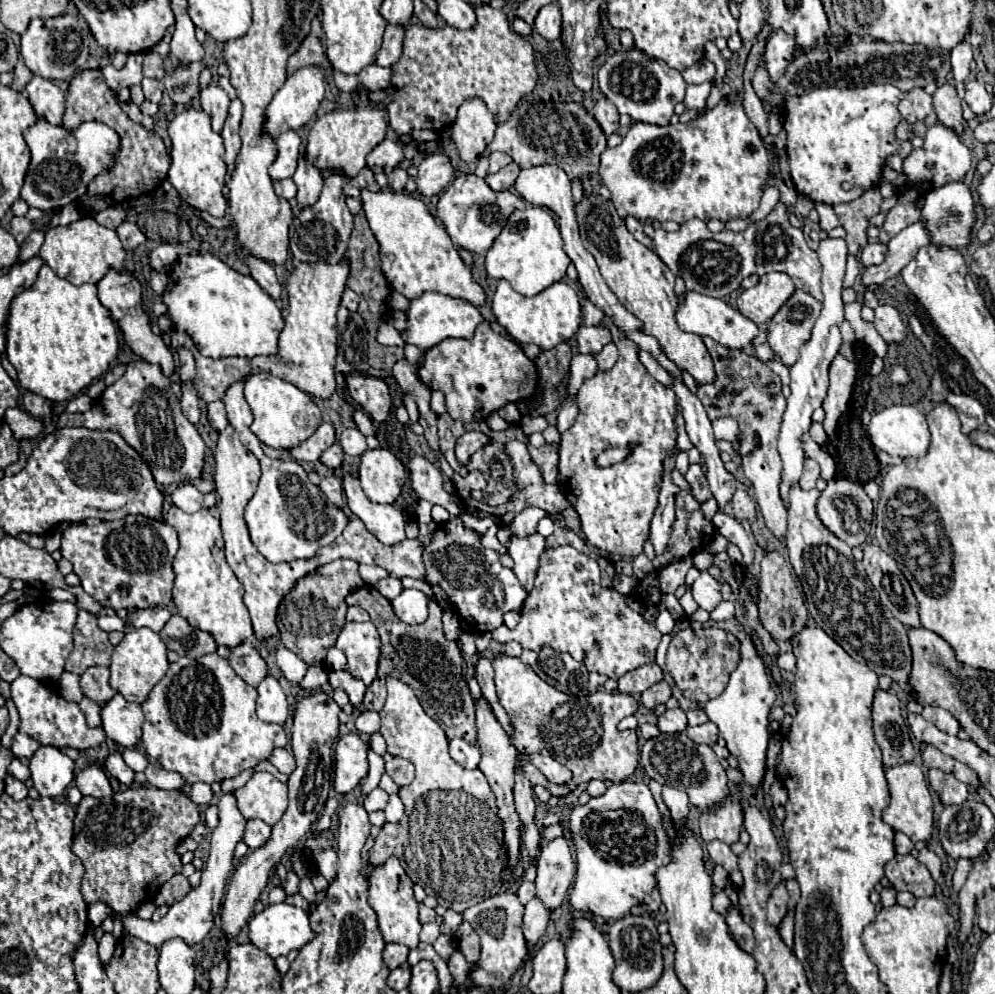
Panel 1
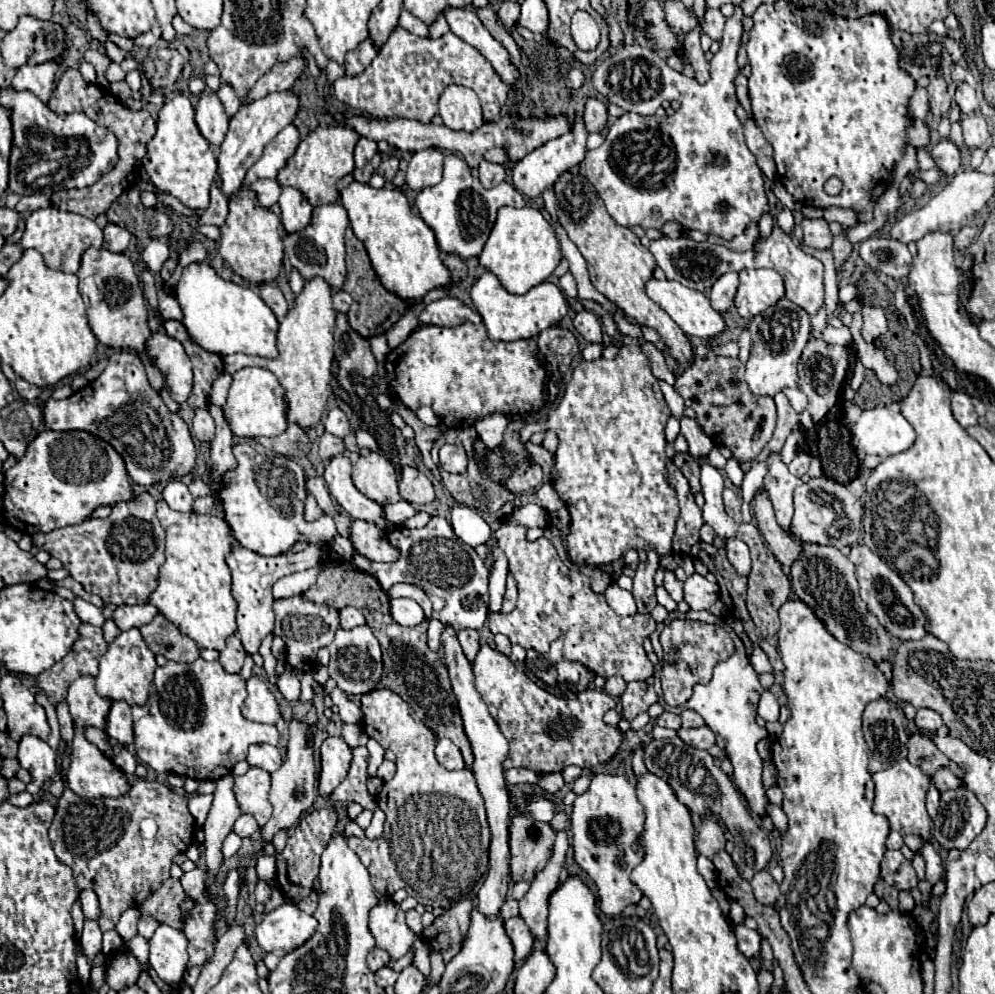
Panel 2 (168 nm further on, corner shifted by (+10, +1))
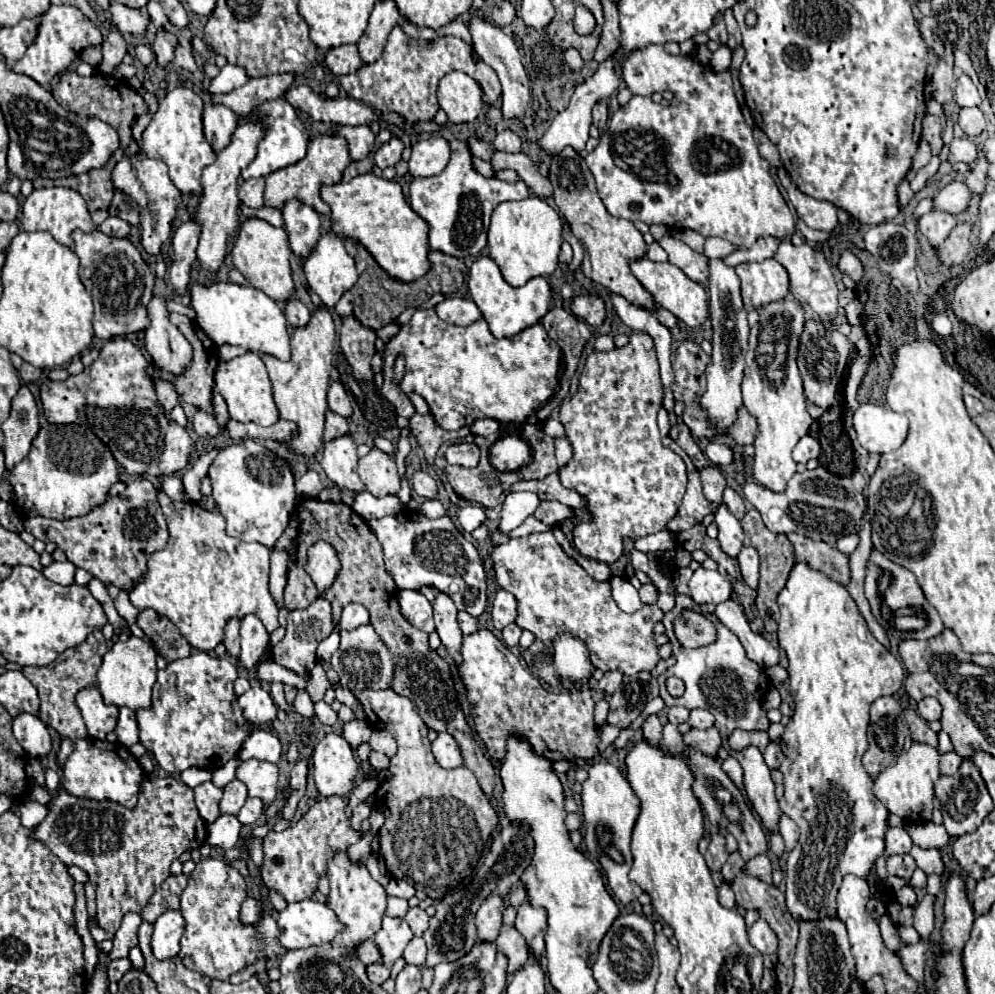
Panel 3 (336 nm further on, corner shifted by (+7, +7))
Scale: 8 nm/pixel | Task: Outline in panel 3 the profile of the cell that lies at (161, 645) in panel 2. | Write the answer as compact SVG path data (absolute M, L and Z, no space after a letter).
M145 609L137 617L137 625L153 641L155 651L165 661L171 663L171 661L185 659L191 655L191 645L165 615L159 615L153 609Z

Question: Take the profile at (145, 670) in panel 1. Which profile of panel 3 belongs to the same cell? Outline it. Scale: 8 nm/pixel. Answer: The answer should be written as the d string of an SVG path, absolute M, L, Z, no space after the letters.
M129 635L125 641L119 639L113 643L113 647L103 655L103 663L97 671L97 687L103 695L105 703L115 703L117 707L125 705L129 709L145 709L151 703L151 687L155 683L155 649L143 641L141 637Z

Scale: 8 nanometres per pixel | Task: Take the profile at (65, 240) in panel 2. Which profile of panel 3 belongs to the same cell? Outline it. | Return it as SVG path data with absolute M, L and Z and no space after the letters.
M51 187L51 189L35 189L23 203L23 215L21 215L21 225L23 231L47 231L51 233L61 245L73 249L73 239L71 233L75 229L81 229L85 233L91 233L97 229L93 223L85 199L77 195L73 189L63 189L63 187Z

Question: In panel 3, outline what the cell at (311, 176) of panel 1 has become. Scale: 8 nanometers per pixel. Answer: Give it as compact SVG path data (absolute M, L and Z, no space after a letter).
M299 199L287 201L281 211L293 253L305 257L305 251L309 251L309 247L317 243L317 235L321 235L319 213L313 207L301 203Z

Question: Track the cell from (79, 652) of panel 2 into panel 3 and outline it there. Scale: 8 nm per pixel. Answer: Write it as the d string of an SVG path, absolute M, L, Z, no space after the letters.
M95 629L81 645L67 649L61 653L49 667L23 667L23 675L37 687L39 697L41 697L41 711L39 717L53 727L59 735L69 737L69 739L81 739L87 737L87 727L85 721L75 705L75 693L83 687L89 687L97 681L97 669L101 665L101 659L107 651L105 637L99 629Z

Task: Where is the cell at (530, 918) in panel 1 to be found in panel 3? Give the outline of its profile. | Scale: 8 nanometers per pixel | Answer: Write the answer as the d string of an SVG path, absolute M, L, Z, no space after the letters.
M513 925L501 927L501 933L497 937L497 949L503 951L509 959L509 967L507 967L509 975L515 973L519 967L523 967L529 959L529 945Z

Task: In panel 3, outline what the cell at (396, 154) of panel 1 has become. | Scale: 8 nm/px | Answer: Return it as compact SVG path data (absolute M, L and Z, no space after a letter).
M361 125L361 127L341 127L341 129L337 129L337 133L347 139L349 153L351 153L353 161L365 159L371 153L373 143L375 143L375 135L371 133L371 129L367 125Z

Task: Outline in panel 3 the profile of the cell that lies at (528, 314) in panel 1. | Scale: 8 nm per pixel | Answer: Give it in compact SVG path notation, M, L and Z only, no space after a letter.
M479 257L471 265L467 285L469 285L469 293L475 301L475 305L479 307L485 321L489 323L491 333L499 339L517 335L525 327L531 327L531 325L539 323L547 315L547 311L551 309L551 285L547 283L545 277L533 277L527 285L523 285L519 289L511 287L503 279L497 263L491 257Z

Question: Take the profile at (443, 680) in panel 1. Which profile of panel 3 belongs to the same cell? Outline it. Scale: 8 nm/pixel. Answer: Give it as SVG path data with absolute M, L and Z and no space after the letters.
M299 499L297 513L301 519L299 535L297 535L297 553L295 553L295 565L289 571L289 581L285 587L285 607L289 611L303 609L305 603L313 603L319 599L319 589L315 587L313 579L305 571L307 563L307 549L317 541L327 541L337 551L341 569L333 581L333 585L325 591L325 599L331 603L333 622L338 624L343 607L351 601L357 601L367 607L371 613L371 625L375 627L377 635L383 639L383 643L389 647L393 659L395 659L395 675L391 681L391 689L403 697L409 697L421 719L427 723L427 727L439 731L437 721L445 721L445 731L455 737L463 751L463 765L475 773L475 777L481 783L481 789L487 797L491 797L493 791L493 779L495 771L491 761L485 757L485 751L481 743L475 739L475 733L465 721L465 715L457 703L457 691L453 685L451 669L447 661L443 661L427 643L427 633L413 627L399 611L397 603L397 587L391 579L391 575L385 571L381 547L375 539L375 535L369 531L367 523L347 505L343 503L323 503L319 499Z

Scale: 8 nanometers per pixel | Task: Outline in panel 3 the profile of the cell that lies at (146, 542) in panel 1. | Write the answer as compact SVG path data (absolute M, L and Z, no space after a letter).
M135 479L121 495L109 497L103 505L83 517L65 521L47 517L27 519L25 531L43 543L55 543L75 567L91 573L105 587L115 585L127 593L141 583L147 573L149 555L161 551L169 539L165 517L157 505L157 489L147 479Z

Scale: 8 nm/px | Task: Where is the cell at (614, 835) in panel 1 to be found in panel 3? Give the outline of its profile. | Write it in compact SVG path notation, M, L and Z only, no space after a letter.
M595 763L589 767L589 779L583 783L581 799L583 799L581 809L583 809L583 825L585 825L583 839L587 851L591 857L595 857L601 863L613 895L621 903L631 903L643 893L641 887L629 879L629 869L633 865L629 843L631 843L631 831L641 811L641 801L631 789L627 777L611 763Z

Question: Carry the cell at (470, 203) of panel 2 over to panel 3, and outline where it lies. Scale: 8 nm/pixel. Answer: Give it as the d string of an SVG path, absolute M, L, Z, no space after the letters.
M451 141L451 159L441 175L427 179L413 179L409 189L409 203L417 215L429 223L431 249L443 251L457 259L475 257L487 245L487 231L493 209L511 199L527 199L529 189L519 179L515 183L499 181L495 177L485 179L471 165L471 151L467 143Z

